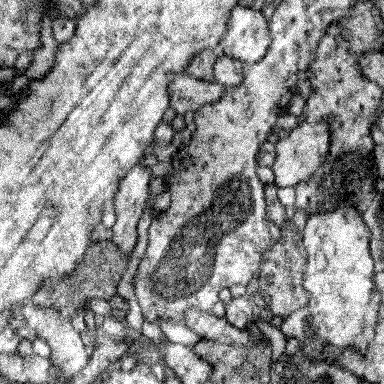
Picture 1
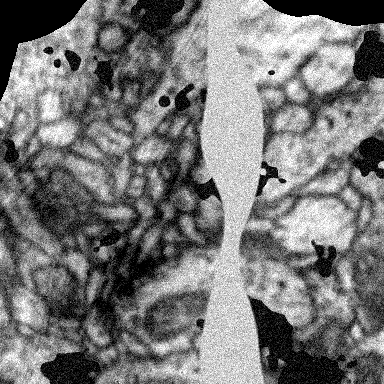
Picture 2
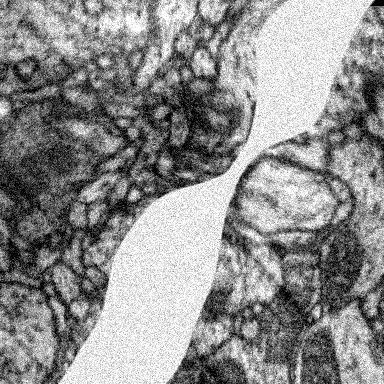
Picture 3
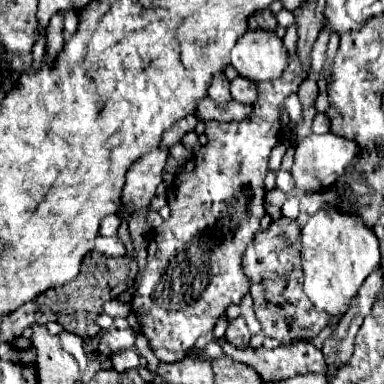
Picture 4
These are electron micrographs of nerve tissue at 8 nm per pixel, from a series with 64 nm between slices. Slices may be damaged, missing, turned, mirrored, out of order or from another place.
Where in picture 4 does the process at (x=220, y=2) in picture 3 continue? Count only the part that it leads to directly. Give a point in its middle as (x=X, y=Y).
(x=260, y=55)

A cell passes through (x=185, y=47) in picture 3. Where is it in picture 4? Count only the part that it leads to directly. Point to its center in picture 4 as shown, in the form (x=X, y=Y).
(x=220, y=91)

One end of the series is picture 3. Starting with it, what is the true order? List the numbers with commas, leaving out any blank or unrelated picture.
3, 2, 1, 4

